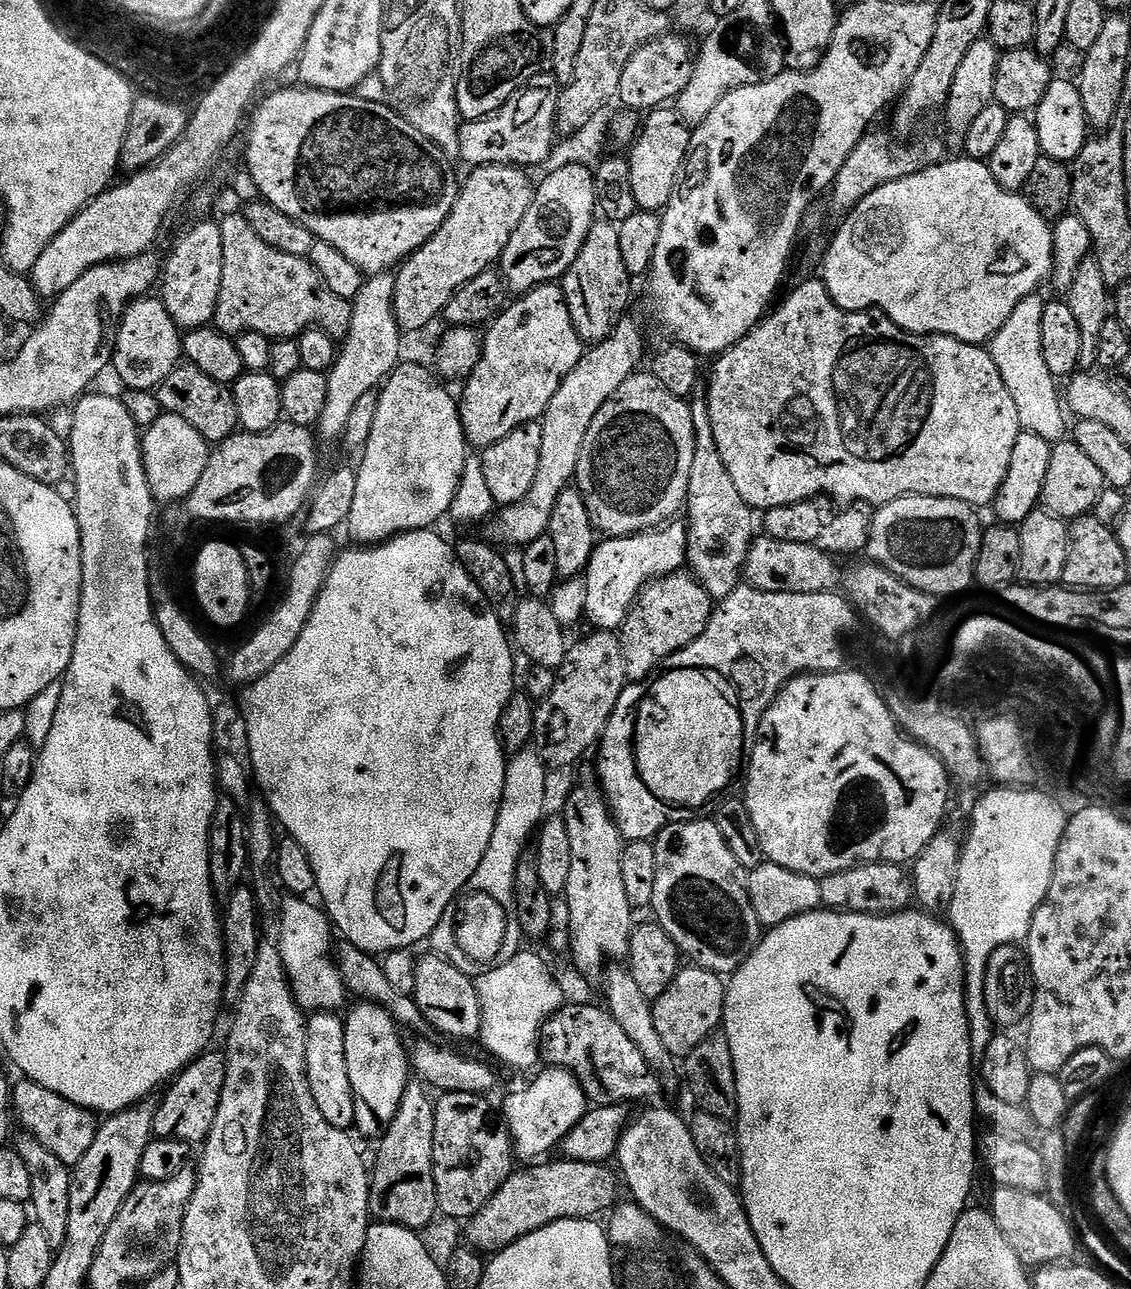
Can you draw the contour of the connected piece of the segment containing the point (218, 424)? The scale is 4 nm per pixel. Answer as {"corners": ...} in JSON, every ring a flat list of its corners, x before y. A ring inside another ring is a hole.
{"corners":[[191,362,181,363,180,367,172,371,170,378,160,383,154,393,165,413,177,415,190,422,207,441,223,442,237,435,240,419,231,387,219,384]]}

